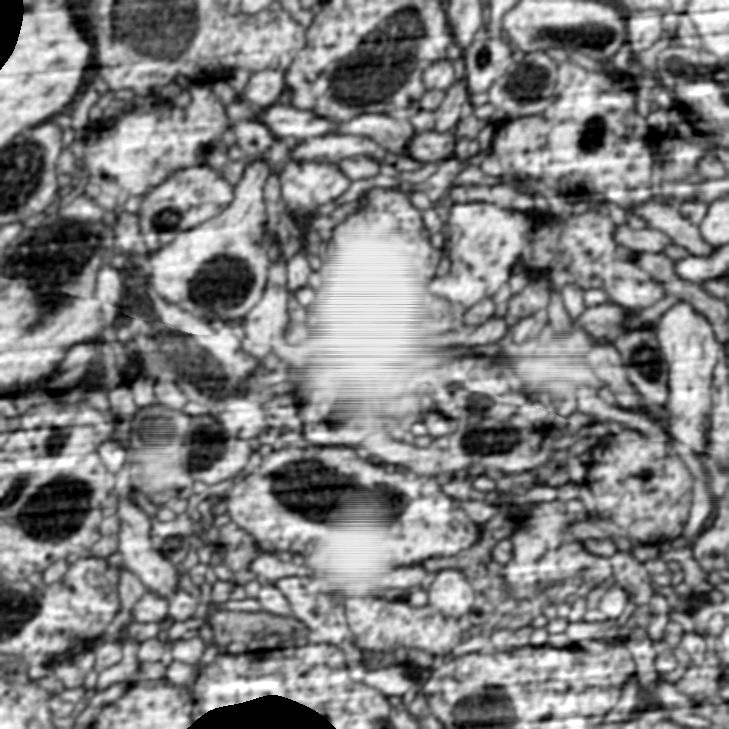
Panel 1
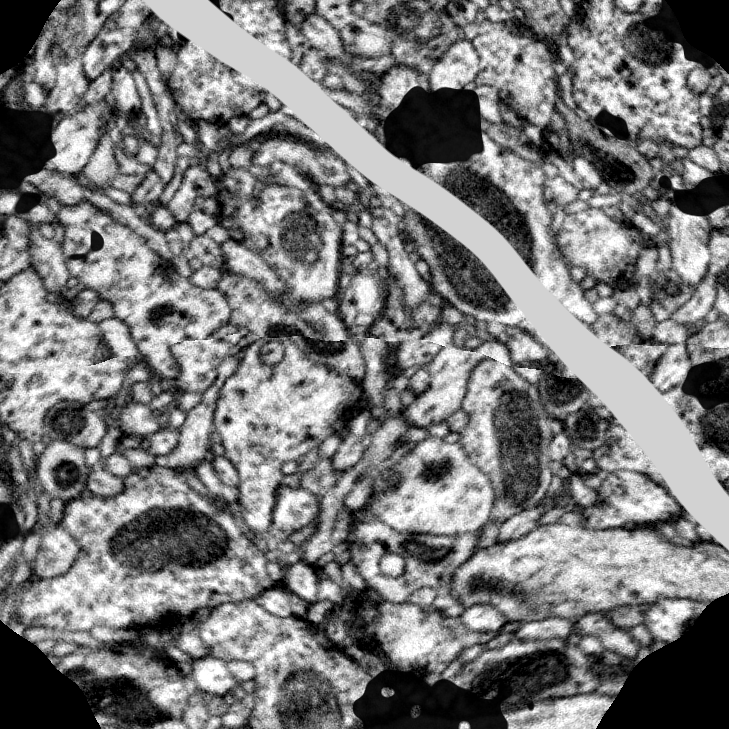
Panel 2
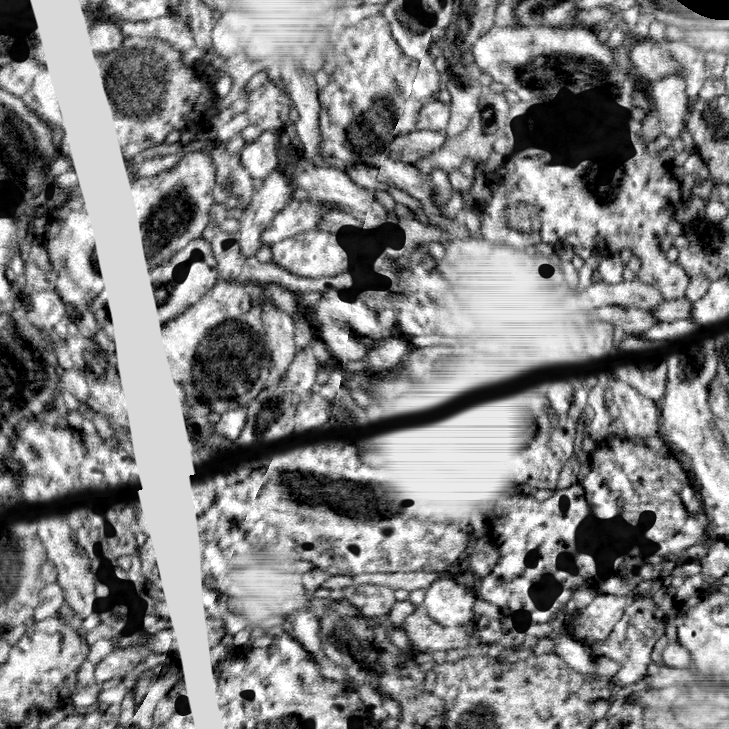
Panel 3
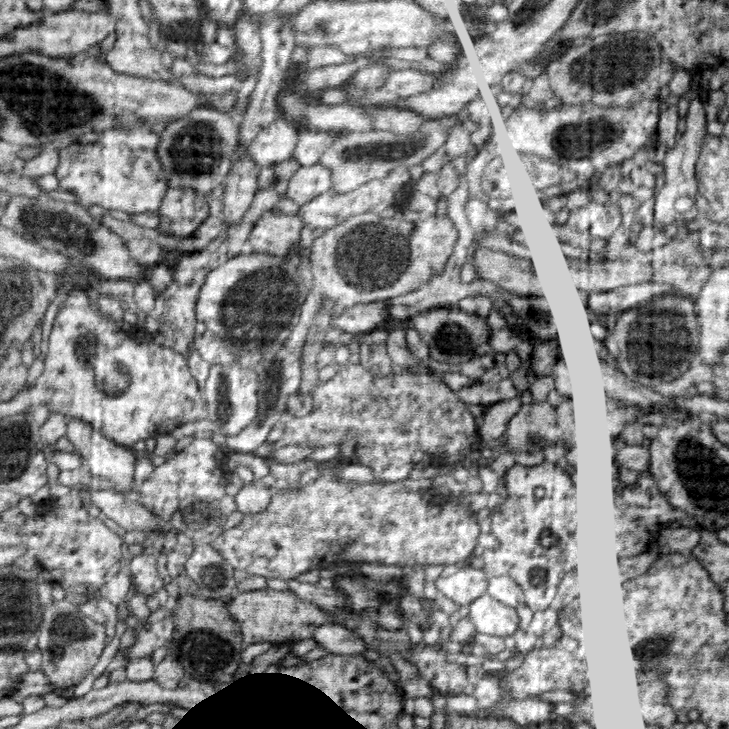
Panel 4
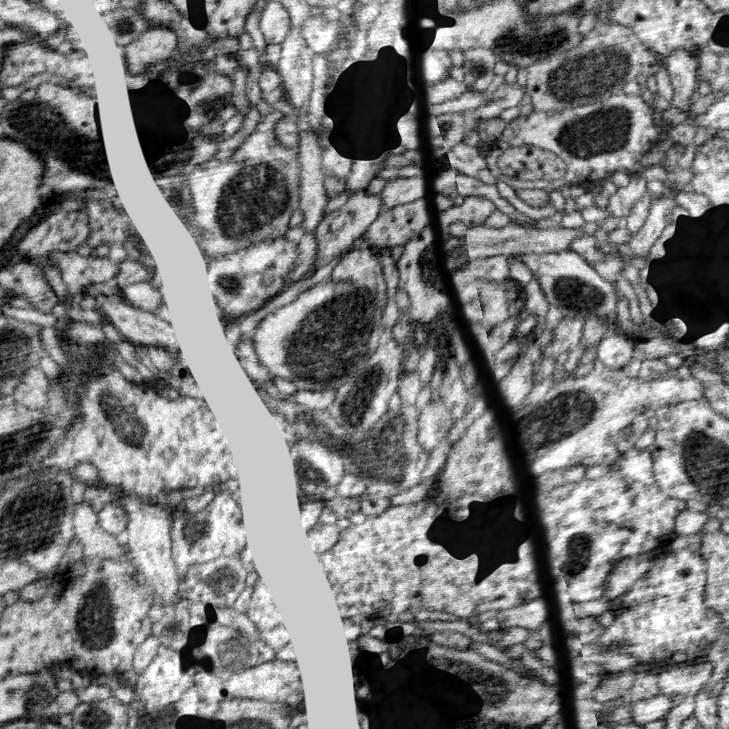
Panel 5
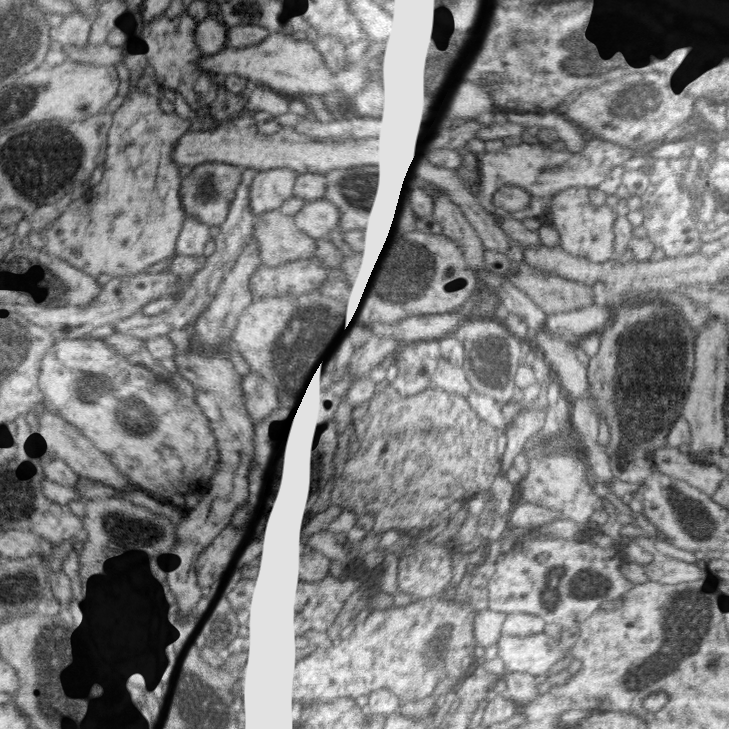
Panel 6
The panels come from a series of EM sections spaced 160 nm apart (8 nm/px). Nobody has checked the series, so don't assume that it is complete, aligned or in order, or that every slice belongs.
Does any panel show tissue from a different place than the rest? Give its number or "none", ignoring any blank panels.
none

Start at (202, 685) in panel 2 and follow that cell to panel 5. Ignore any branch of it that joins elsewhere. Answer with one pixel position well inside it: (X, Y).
(275, 24)

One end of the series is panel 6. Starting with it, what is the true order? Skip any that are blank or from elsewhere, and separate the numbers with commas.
6, 4, 5, 3, 1, 2

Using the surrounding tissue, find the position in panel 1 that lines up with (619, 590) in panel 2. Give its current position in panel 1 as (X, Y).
(16, 294)

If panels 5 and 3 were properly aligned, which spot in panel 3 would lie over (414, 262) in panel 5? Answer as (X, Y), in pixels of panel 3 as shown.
(315, 307)

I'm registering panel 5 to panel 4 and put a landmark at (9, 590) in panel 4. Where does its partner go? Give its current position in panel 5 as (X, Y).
(35, 685)

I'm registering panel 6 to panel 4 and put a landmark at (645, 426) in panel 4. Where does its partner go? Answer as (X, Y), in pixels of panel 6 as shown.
(637, 473)

